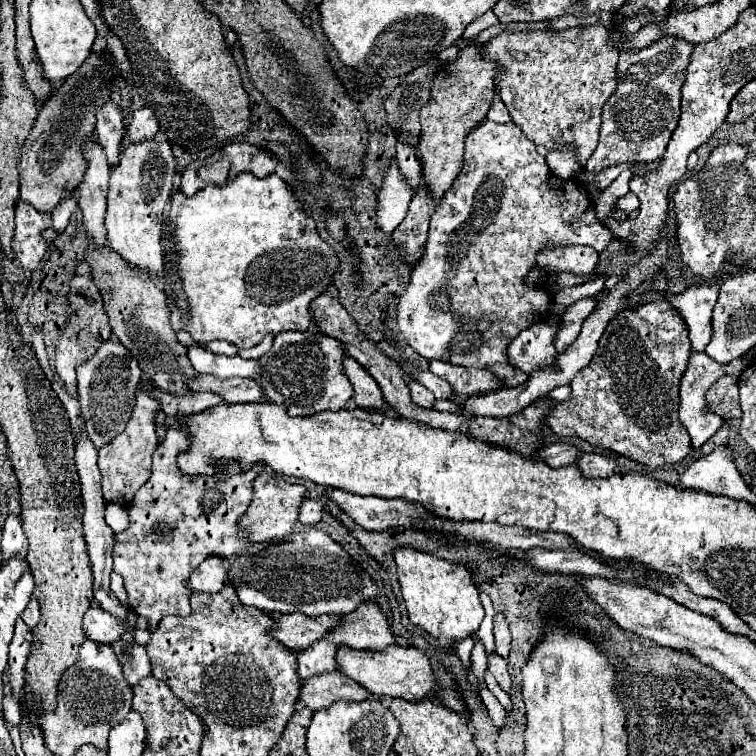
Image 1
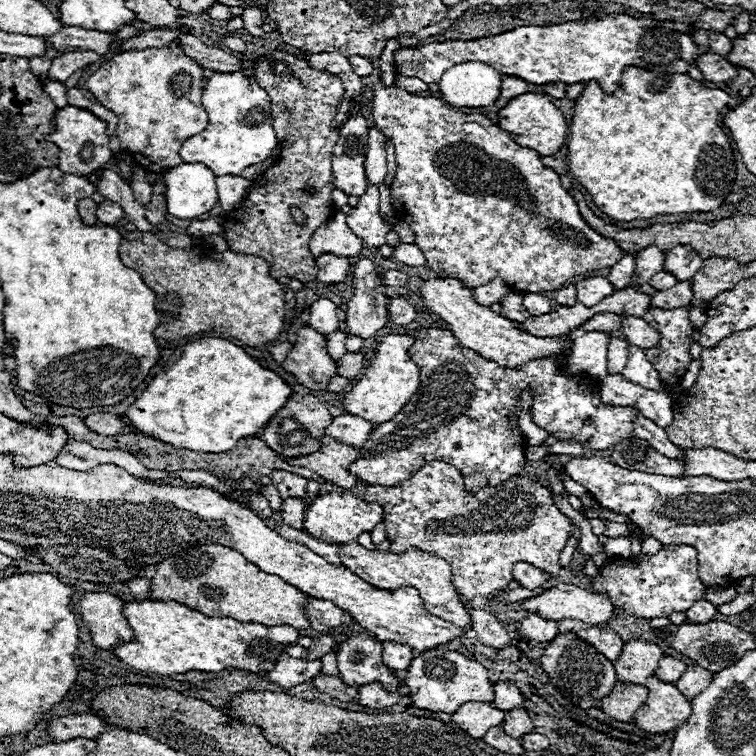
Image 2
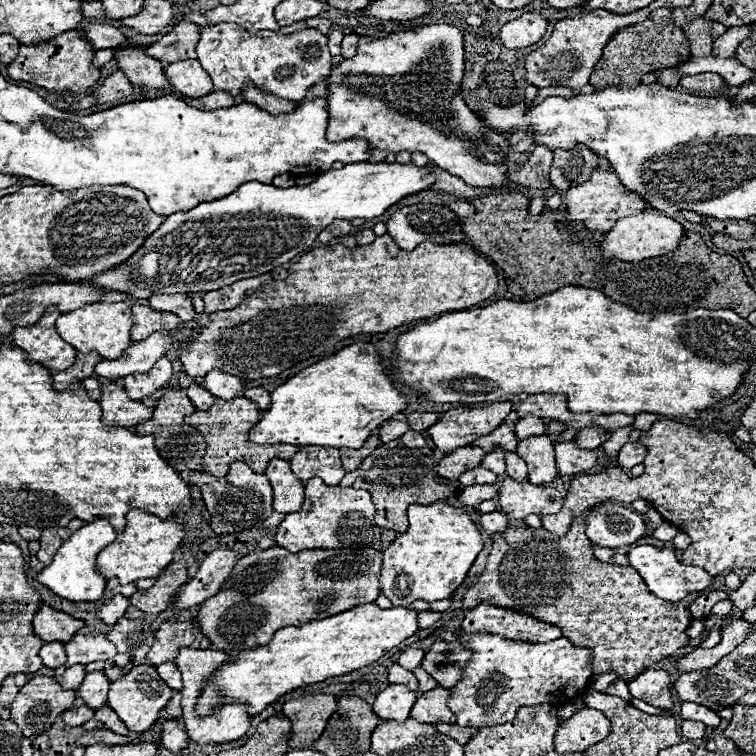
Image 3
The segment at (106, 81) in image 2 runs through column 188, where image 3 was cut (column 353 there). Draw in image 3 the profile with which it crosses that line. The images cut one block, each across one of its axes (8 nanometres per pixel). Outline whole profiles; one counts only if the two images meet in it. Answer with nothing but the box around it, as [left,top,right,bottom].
[326,24,512,188]

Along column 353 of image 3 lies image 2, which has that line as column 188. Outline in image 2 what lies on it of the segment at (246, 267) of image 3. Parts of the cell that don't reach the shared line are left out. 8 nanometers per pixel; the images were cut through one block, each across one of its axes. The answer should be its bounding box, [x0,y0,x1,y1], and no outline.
[160,164,216,220]

